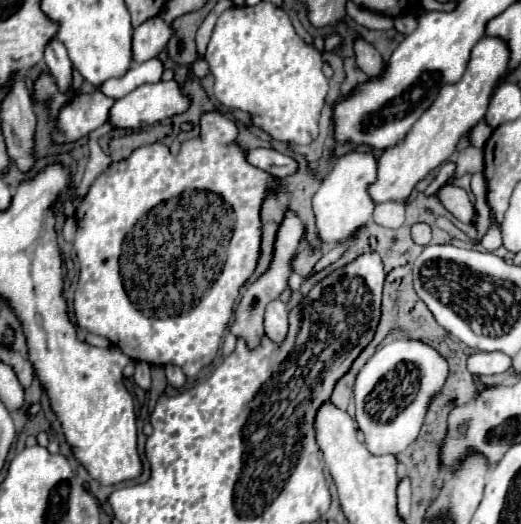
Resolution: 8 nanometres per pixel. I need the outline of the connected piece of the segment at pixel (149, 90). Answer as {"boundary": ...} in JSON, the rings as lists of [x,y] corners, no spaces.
{"boundary":[[[175,81],[147,83],[115,101],[109,111],[109,123],[119,129],[145,129],[167,117],[183,113],[189,101],[181,95]]]}

